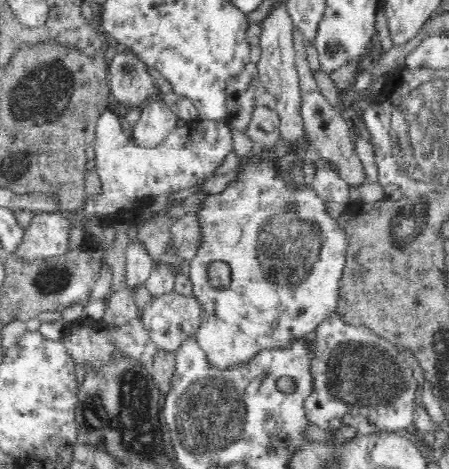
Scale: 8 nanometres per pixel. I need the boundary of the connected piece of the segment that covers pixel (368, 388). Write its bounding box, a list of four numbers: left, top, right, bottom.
[303,313,417,435]

